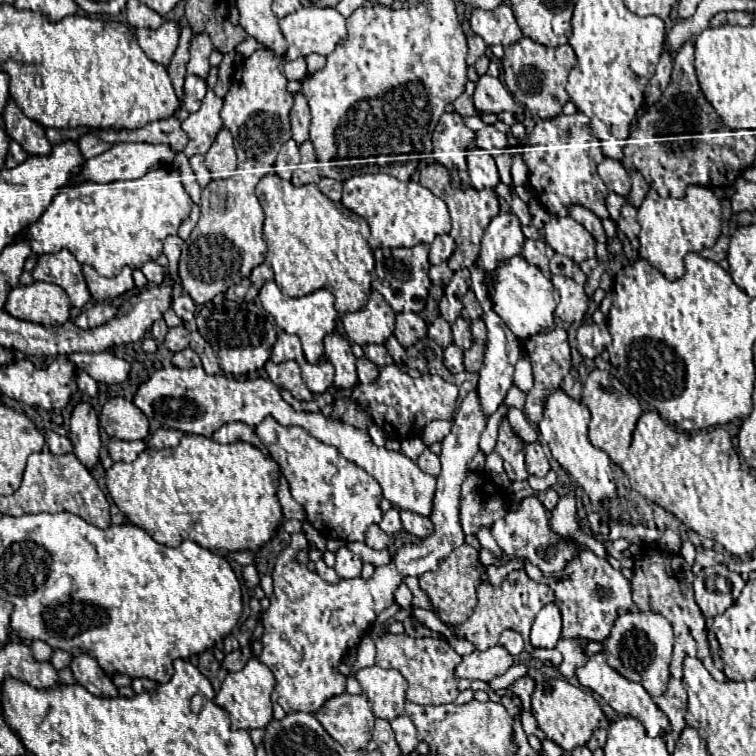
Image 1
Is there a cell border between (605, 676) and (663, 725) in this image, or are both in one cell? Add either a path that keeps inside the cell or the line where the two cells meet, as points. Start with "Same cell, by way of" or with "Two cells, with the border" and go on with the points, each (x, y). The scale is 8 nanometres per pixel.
Same cell, by way of (631, 696), (648, 717), (663, 723)

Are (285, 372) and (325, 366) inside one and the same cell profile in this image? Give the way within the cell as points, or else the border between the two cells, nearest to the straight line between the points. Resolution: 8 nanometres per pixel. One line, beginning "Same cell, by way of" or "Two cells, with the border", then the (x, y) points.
Two cells, with the border (299, 364), (302, 379), (304, 380), (304, 383), (306, 383), (306, 385), (308, 386), (308, 389), (310, 389), (310, 391), (312, 391), (313, 394)

